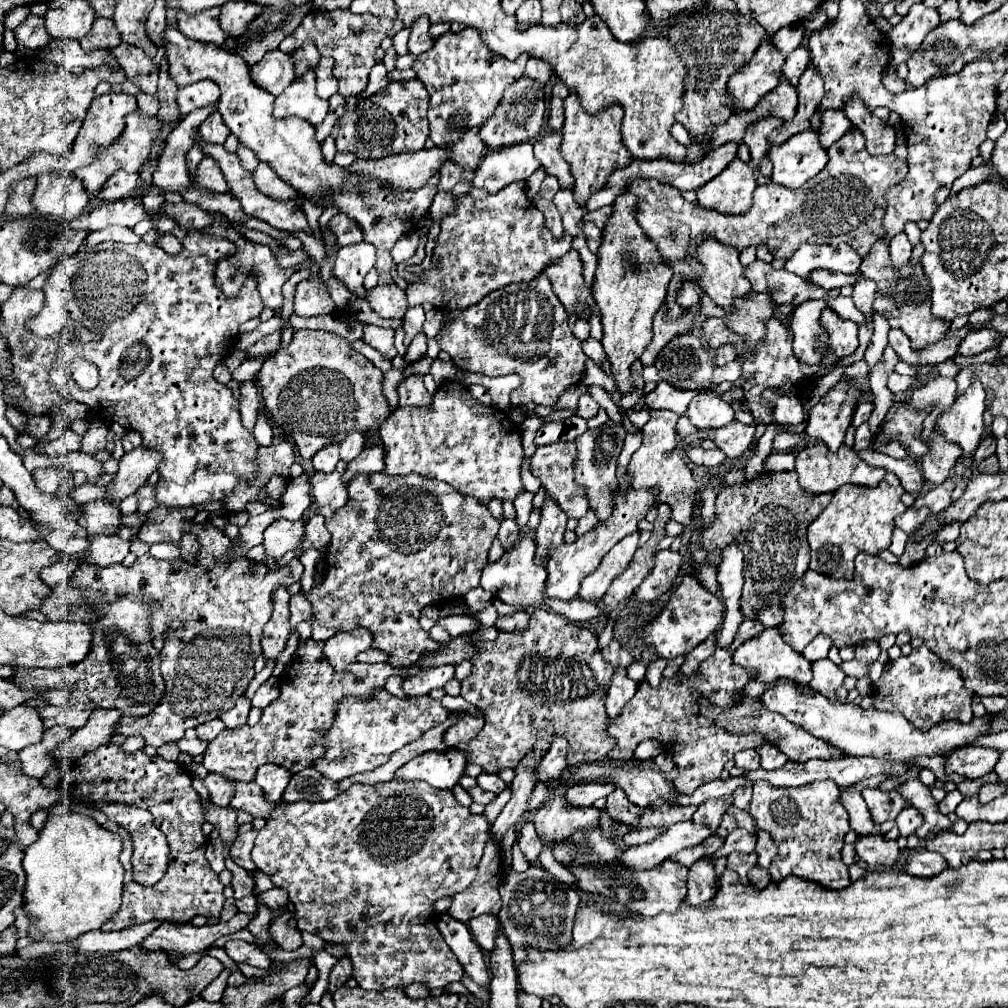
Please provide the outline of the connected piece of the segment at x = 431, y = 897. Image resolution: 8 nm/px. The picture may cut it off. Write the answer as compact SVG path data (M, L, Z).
M395 779L395 781L383 783L383 785L359 785L359 783L355 783L347 791L339 793L339 797L335 797L331 801L323 801L323 803L299 801L299 803L279 805L279 809L275 809L275 817L271 817L271 821L267 821L267 825L259 831L251 855L253 855L257 869L267 873L271 877L273 885L287 889L289 899L297 909L297 927L301 931L315 933L325 943L329 943L329 941L345 943L347 957L353 963L353 977L359 981L359 987L379 991L379 989L387 989L389 985L407 987L411 983L425 983L429 989L437 989L437 987L445 987L453 981L461 981L463 967L459 965L459 961L455 961L455 955L451 953L451 949L447 947L447 943L443 941L443 937L435 925L433 905L437 899L447 897L447 895L451 897L451 895L459 893L459 889L465 889L467 885L471 885L471 881L477 875L477 865L481 861L487 837L489 837L487 819L483 815L469 813L467 807L457 803L457 799L451 791L431 789L431 785L427 785L423 781Z

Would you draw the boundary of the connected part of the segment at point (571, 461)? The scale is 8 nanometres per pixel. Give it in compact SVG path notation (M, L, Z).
M570 442L539 446L535 455L531 457L531 473L541 479L541 485L547 489L547 497L553 497L569 519L579 519L589 509L585 491L580 491L575 485L575 457L577 457L577 447L575 443Z

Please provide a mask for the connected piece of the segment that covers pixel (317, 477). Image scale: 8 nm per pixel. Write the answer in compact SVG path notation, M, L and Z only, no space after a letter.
M339 461L337 469L331 473L315 473L311 479L313 497L317 501L317 507L333 507L339 509L347 503L347 483L343 483L343 473L347 471L347 461Z

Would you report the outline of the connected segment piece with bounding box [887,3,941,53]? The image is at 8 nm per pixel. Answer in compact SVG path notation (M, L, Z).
M915 3L911 11L901 19L901 23L887 33L887 39L891 47L905 47L909 53L915 53L921 47L927 33L933 31L939 23L941 21L937 9L929 9L923 3Z

